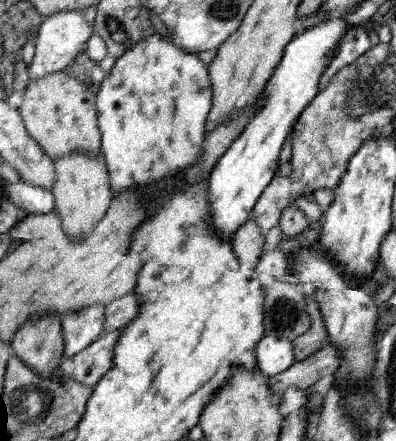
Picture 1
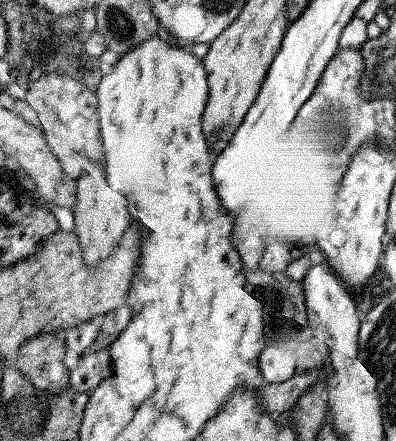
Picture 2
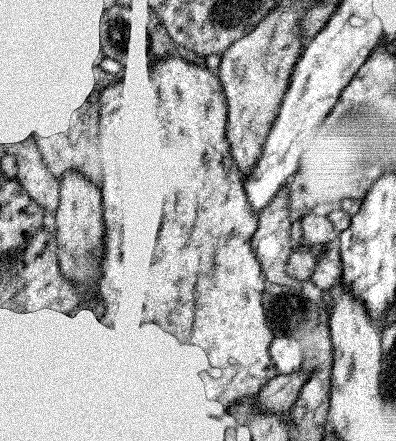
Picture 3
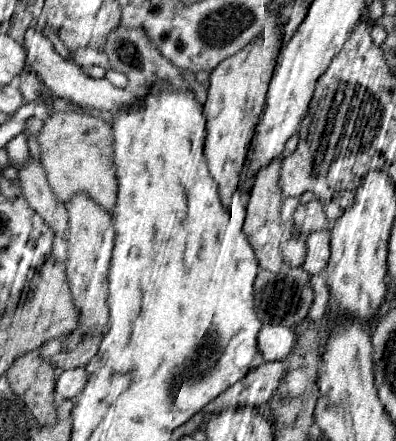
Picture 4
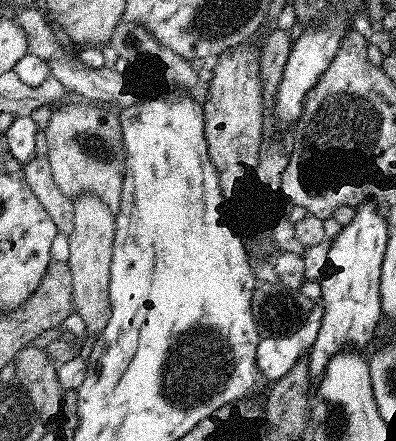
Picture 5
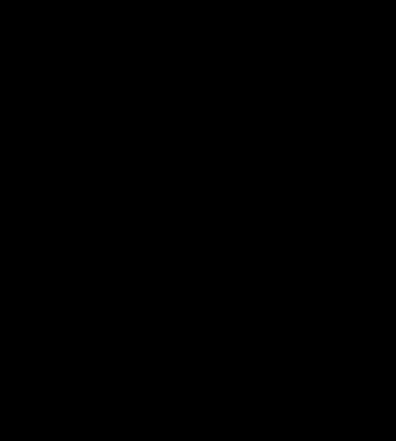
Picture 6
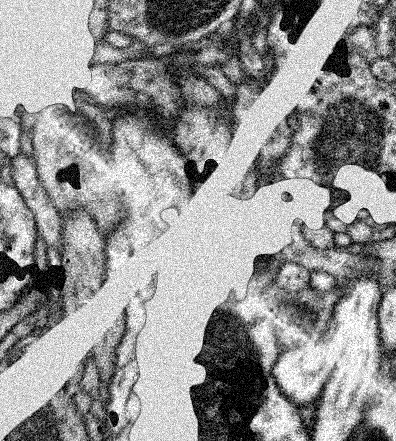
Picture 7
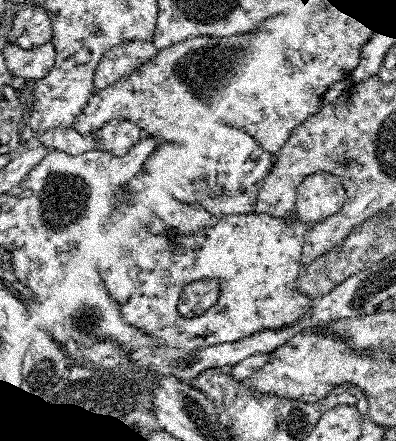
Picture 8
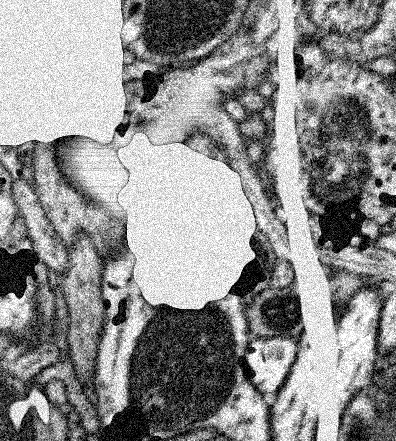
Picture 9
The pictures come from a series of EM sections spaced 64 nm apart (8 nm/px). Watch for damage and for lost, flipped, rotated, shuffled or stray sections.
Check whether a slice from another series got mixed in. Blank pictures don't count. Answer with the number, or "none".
8

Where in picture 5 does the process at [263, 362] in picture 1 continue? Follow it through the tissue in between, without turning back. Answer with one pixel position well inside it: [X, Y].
[275, 358]

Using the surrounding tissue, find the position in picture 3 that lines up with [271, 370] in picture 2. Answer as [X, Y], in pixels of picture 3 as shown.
[279, 361]

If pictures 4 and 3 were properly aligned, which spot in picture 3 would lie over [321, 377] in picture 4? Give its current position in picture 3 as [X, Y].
[331, 391]

